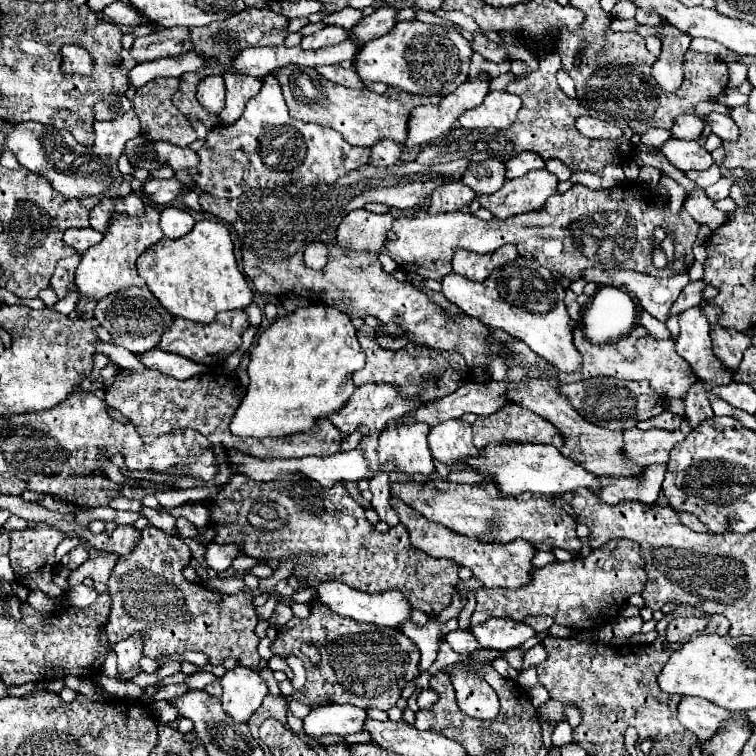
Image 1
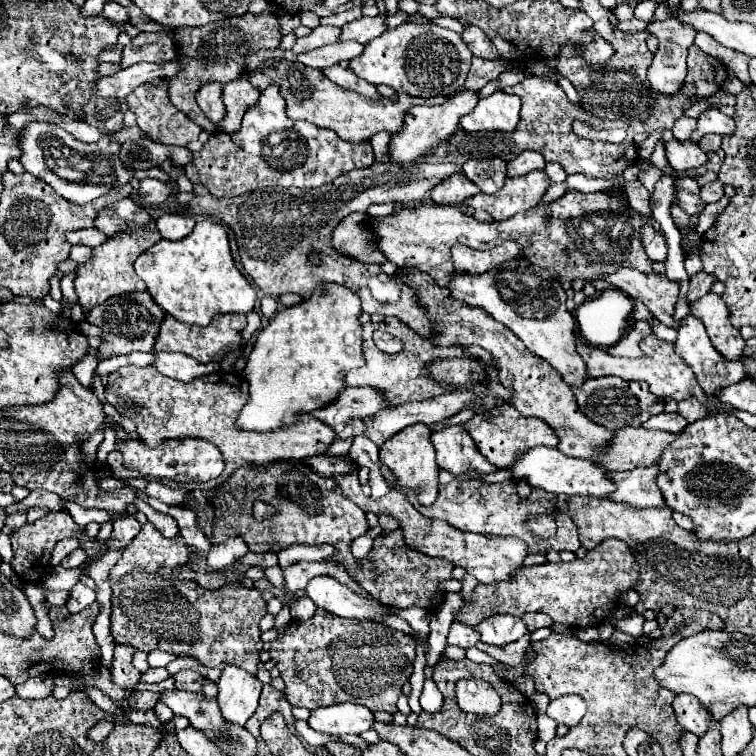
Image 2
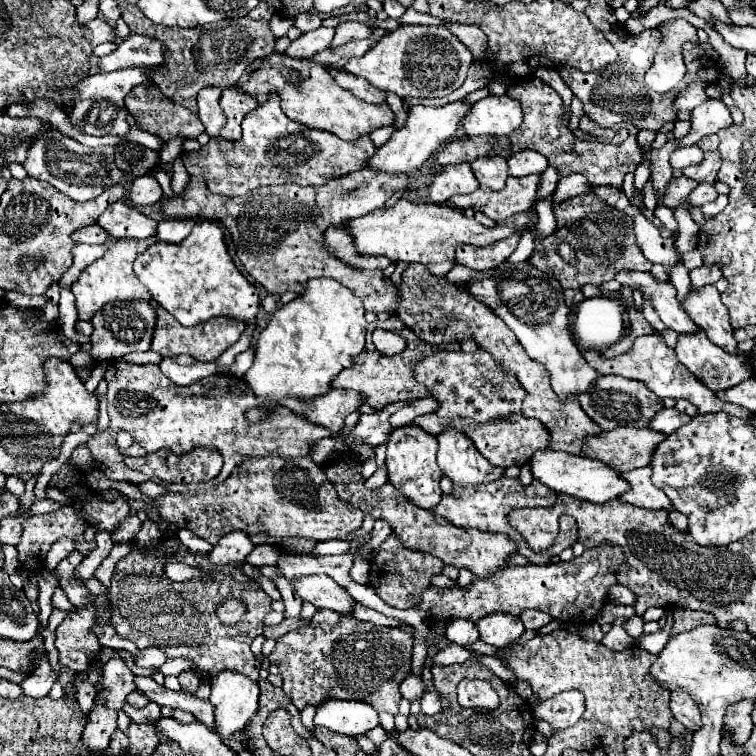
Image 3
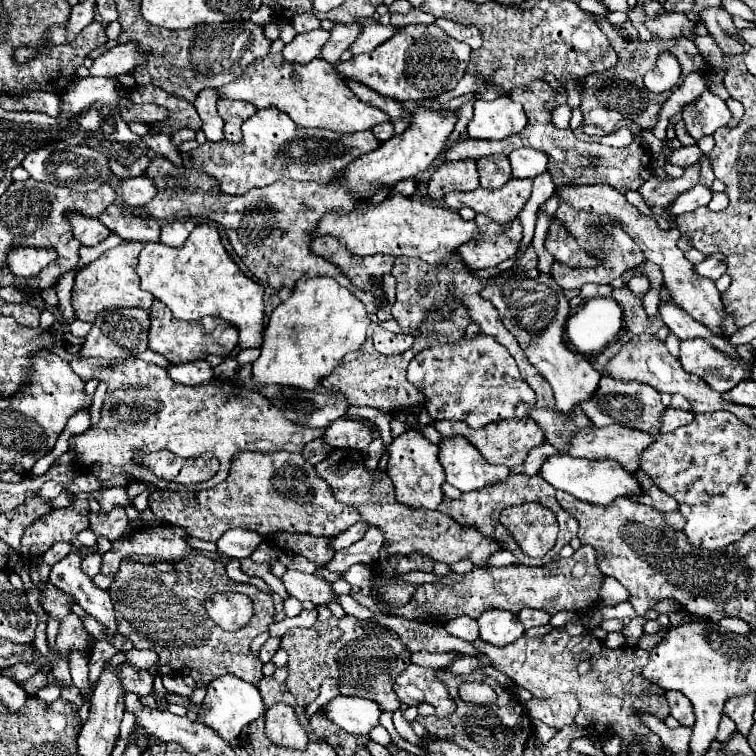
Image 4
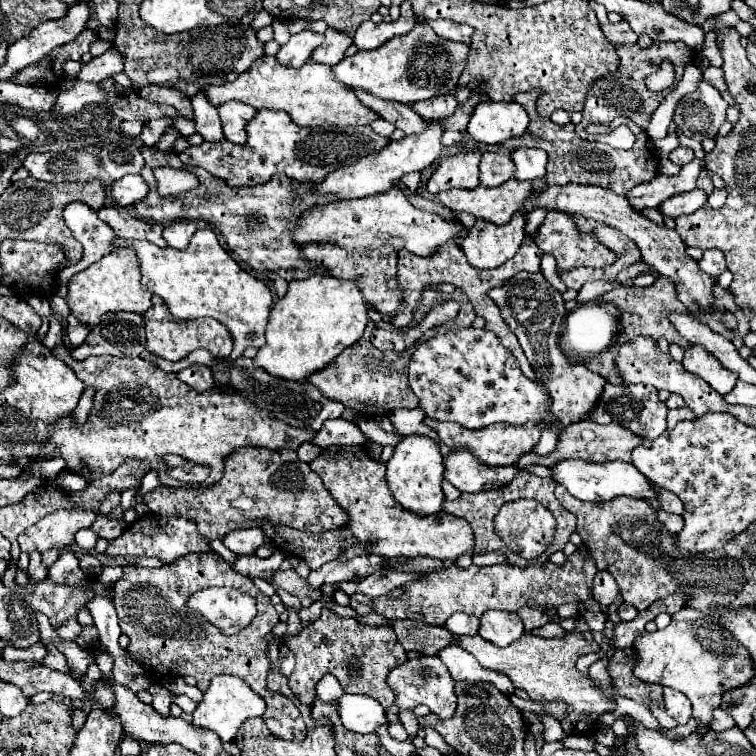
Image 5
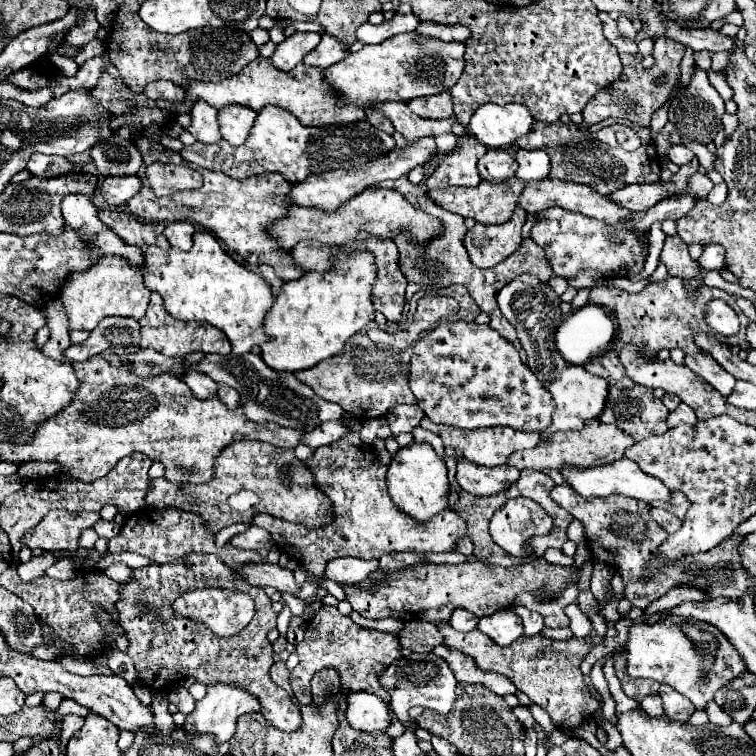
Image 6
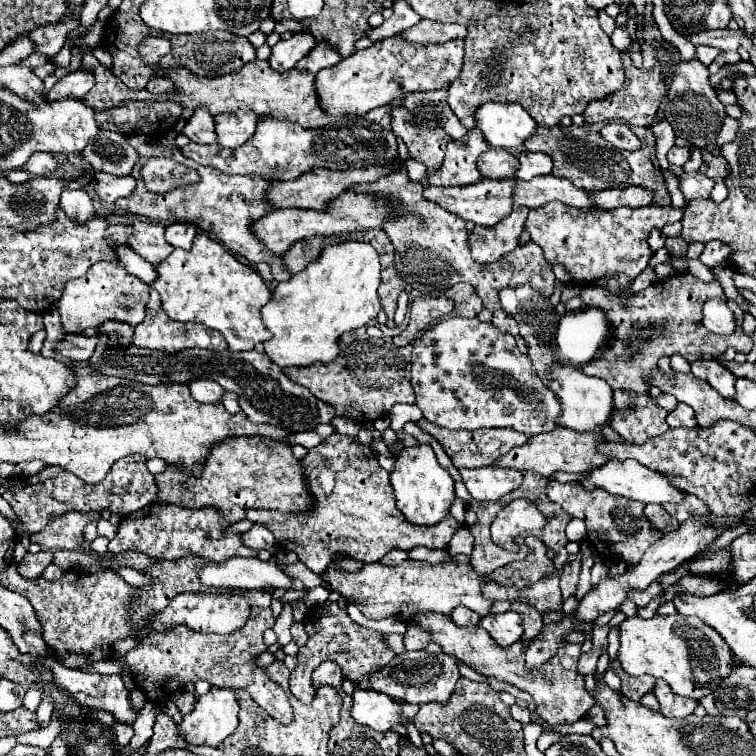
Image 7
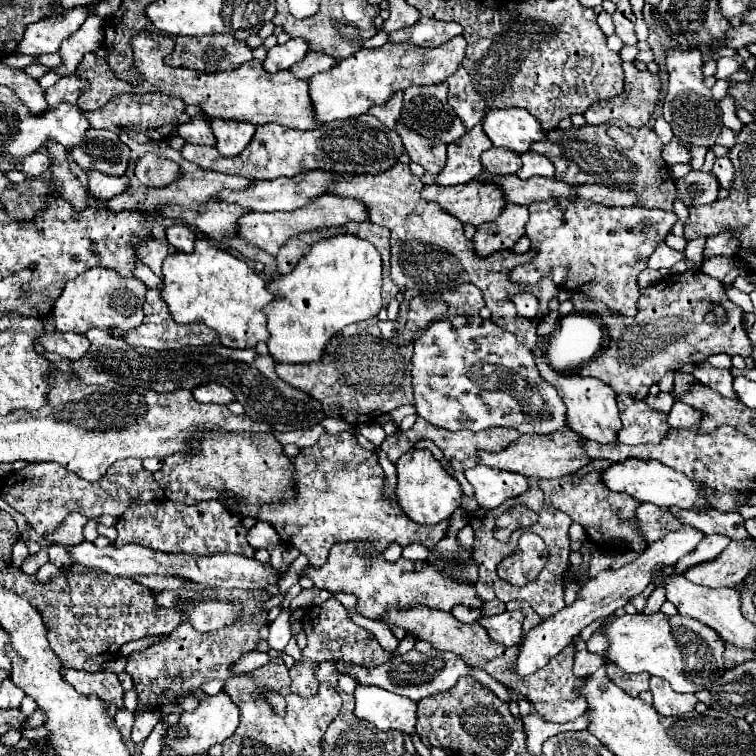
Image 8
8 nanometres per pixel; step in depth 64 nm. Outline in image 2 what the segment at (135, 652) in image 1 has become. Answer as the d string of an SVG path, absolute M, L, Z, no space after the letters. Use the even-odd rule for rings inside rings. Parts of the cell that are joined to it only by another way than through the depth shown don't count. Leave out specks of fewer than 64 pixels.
M118 644L114 650L112 666L110 666L112 682L116 686L120 686L124 692L132 692L140 680L140 672L132 666L132 654L134 654L132 646Z

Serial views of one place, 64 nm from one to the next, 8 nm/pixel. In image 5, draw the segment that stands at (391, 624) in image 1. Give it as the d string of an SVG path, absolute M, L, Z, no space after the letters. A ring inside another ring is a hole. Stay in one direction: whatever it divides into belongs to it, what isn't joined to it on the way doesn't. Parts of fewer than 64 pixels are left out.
M292 568L290 570L274 570L274 576L272 576L274 584L278 584L280 588L284 588L286 592L298 596L298 598L304 598L304 596L310 596L314 600L320 600L322 592L320 590L312 590L308 586L308 582L304 578L300 578Z

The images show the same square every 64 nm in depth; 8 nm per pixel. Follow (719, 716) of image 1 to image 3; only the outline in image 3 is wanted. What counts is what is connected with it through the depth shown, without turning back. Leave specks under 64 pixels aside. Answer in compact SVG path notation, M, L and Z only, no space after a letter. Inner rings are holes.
M680 690L670 692L670 710L674 718L686 726L686 730L694 732L696 728L700 728L700 712L694 700L690 700L686 692L680 692Z

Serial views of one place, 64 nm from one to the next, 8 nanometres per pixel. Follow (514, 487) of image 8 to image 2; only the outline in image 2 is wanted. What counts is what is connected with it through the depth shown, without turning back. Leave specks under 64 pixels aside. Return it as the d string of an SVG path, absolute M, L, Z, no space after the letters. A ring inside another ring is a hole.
M462 426L442 428L432 434L432 444L436 448L436 462L440 468L448 470L452 476L466 476L468 480L478 480L480 476L498 472L476 448L474 440L464 432Z

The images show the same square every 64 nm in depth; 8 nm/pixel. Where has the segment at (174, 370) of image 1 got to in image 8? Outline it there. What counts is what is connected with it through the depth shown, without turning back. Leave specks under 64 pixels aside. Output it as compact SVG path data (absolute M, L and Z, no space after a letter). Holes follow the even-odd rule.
M204 384L204 386L200 386L200 388L196 388L194 392L194 398L198 400L198 402L214 402L214 404L230 404L230 402L234 402L236 398L234 398L234 394L232 392L228 392L228 388L224 388L224 386L220 386L220 384Z

